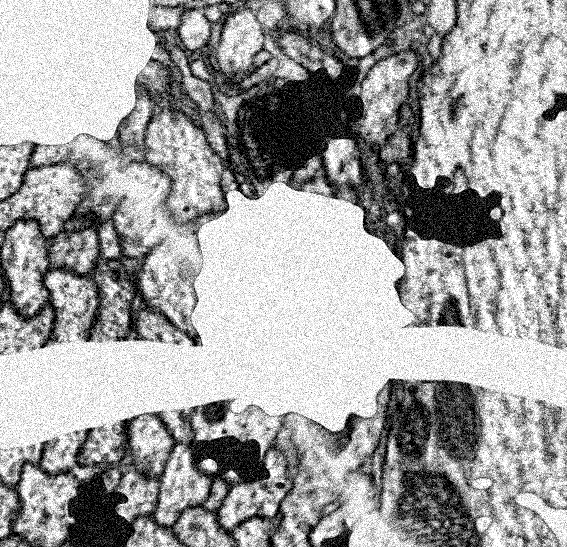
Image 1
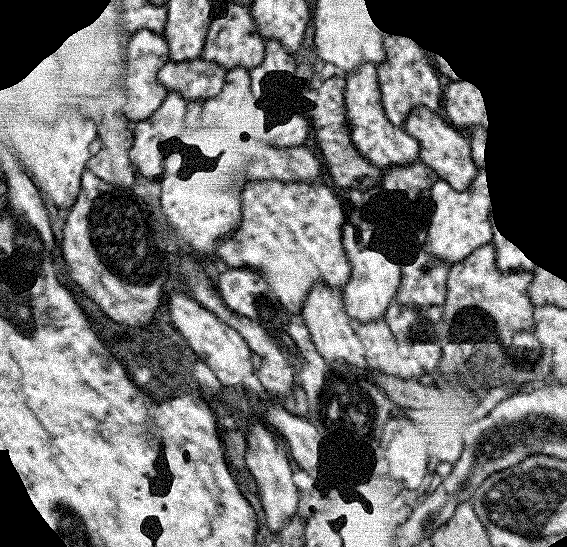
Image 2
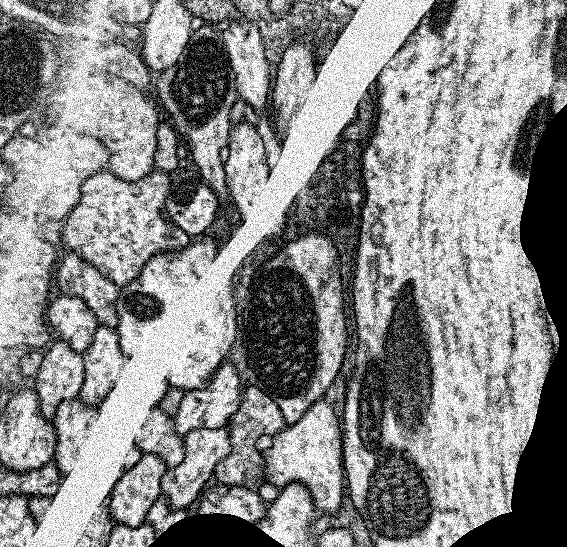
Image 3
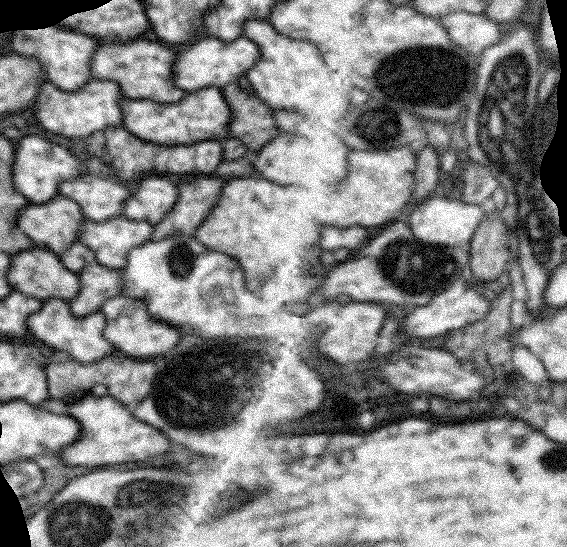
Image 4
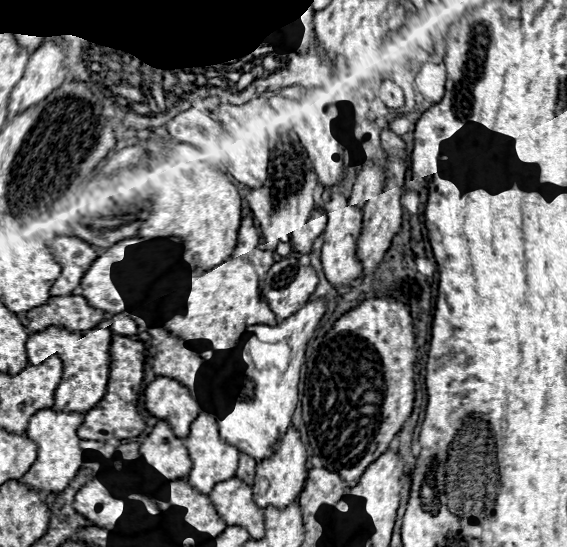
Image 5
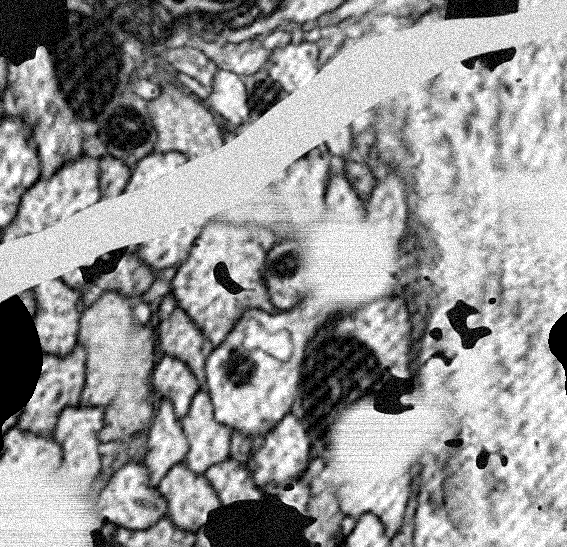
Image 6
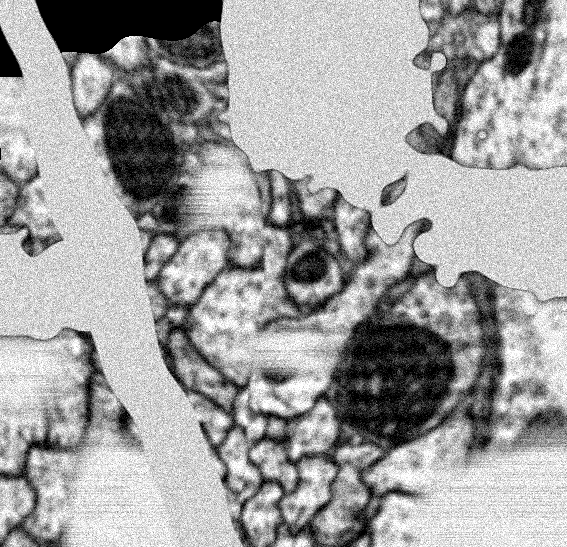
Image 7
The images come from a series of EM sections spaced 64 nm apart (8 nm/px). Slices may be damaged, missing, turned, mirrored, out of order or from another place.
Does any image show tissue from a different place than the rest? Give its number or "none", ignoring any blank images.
none

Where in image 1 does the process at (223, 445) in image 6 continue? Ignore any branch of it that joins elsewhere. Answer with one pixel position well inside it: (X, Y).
(182, 488)

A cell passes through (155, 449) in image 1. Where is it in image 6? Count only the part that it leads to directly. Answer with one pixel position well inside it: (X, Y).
(171, 379)

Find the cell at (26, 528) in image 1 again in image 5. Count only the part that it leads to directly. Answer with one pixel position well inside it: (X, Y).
(54, 430)

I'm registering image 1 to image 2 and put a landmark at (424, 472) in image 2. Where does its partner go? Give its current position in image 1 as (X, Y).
(231, 23)

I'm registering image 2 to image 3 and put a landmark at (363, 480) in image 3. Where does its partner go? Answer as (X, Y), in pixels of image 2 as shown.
(6, 171)

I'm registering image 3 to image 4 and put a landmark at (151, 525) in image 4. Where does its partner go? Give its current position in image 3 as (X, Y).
(402, 423)

